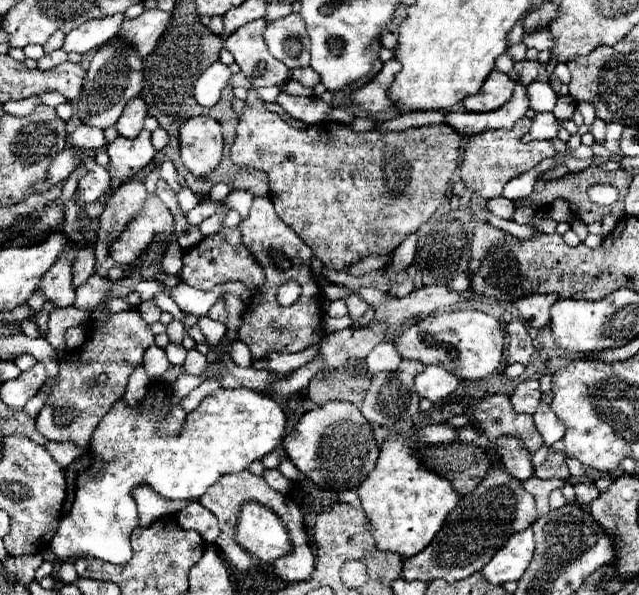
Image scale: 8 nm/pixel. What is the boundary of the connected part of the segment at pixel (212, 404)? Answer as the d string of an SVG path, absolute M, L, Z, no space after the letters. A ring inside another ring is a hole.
M154 385L146 399L138 407L126 407L120 399L118 405L108 411L108 415L98 423L92 441L90 441L90 459L92 465L78 475L76 499L72 503L70 513L60 519L60 527L50 541L50 549L58 555L60 561L68 561L72 555L96 557L108 563L128 563L132 557L130 551L130 535L138 527L138 509L130 491L138 485L150 485L156 493L166 499L182 499L196 501L200 499L208 487L212 487L226 473L240 473L250 467L252 461L262 459L282 445L286 435L286 413L284 409L270 397L250 389L220 389L202 399L202 403L186 415L184 429L176 437L158 435L158 427L168 415L166 409L166 391Z

